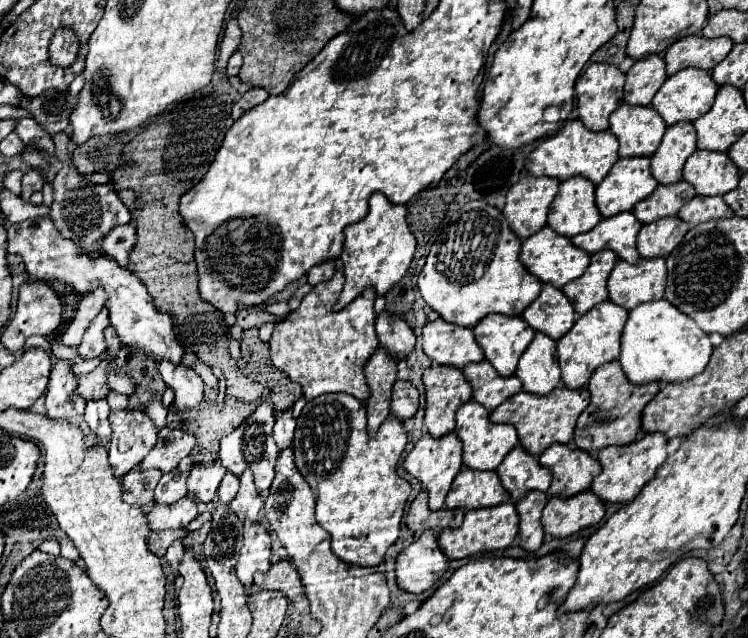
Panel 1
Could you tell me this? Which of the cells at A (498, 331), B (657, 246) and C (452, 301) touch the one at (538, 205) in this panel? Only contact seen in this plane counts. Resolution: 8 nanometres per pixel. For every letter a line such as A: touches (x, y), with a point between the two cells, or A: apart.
A: apart
B: apart
C: touches (510, 227)

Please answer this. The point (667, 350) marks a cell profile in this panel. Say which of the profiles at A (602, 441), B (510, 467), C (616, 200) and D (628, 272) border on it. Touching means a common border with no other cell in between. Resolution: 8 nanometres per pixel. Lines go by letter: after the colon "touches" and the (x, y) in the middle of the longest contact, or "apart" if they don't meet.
A: touches (631, 382)
B: apart
C: apart
D: touches (646, 302)

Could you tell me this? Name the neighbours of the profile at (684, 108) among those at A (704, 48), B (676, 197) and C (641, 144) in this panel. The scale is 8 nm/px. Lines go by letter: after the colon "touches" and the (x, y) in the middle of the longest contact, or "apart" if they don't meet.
A: touches (689, 67)
B: apart
C: touches (659, 115)

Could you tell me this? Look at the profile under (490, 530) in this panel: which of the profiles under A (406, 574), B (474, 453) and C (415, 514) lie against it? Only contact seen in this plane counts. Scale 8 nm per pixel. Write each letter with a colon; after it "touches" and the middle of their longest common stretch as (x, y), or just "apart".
A: touches (441, 550)
B: apart
C: touches (456, 527)

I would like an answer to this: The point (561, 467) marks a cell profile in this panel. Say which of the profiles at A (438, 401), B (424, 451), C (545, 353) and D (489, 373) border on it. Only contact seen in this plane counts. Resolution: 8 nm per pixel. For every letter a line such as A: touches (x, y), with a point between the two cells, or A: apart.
A: apart
B: apart
C: apart
D: apart

